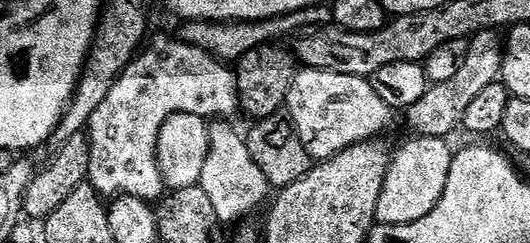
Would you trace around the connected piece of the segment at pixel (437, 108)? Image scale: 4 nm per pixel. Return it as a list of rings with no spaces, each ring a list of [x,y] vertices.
[[[483,30],[481,34],[473,34],[468,42],[466,56],[460,62],[458,73],[445,82],[429,85],[426,96],[418,100],[406,112],[408,126],[417,135],[425,138],[447,139],[457,129],[461,129],[466,108],[475,100],[489,84],[494,84],[500,77],[500,68],[504,59],[504,44],[501,35],[494,30]]]

